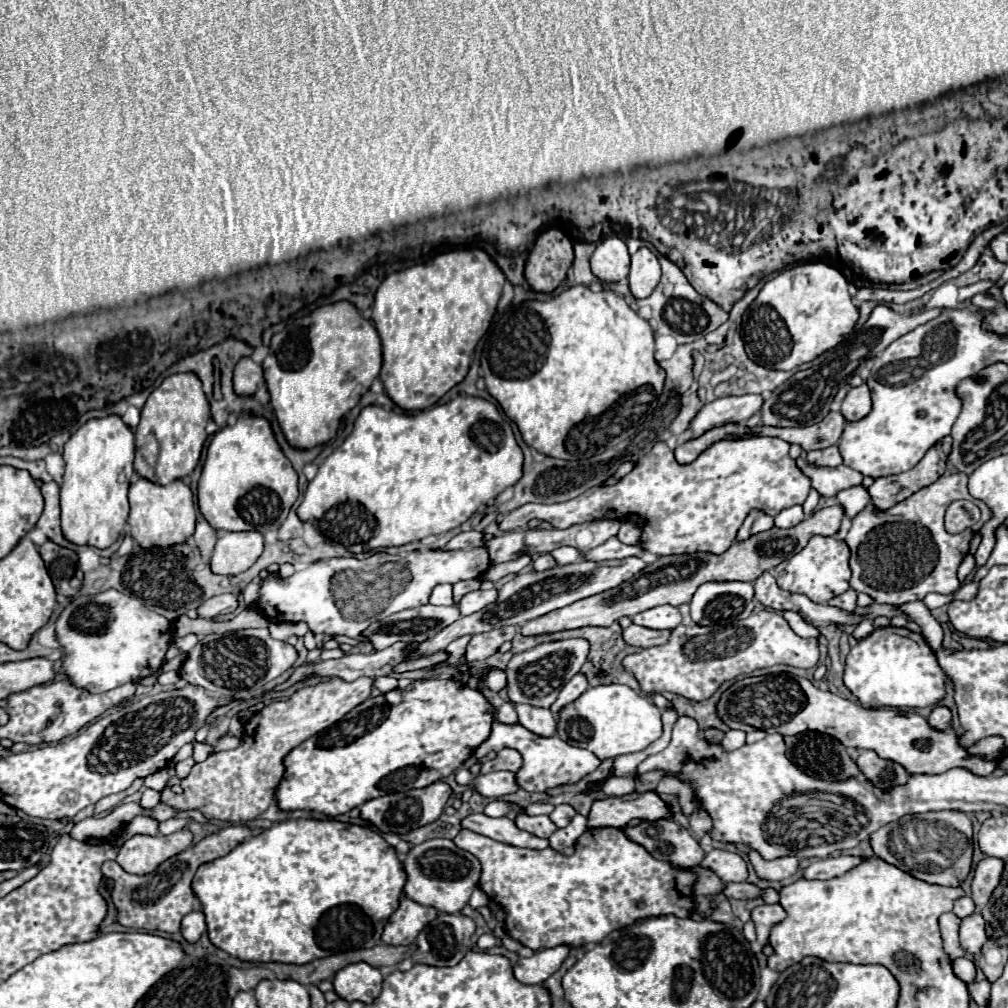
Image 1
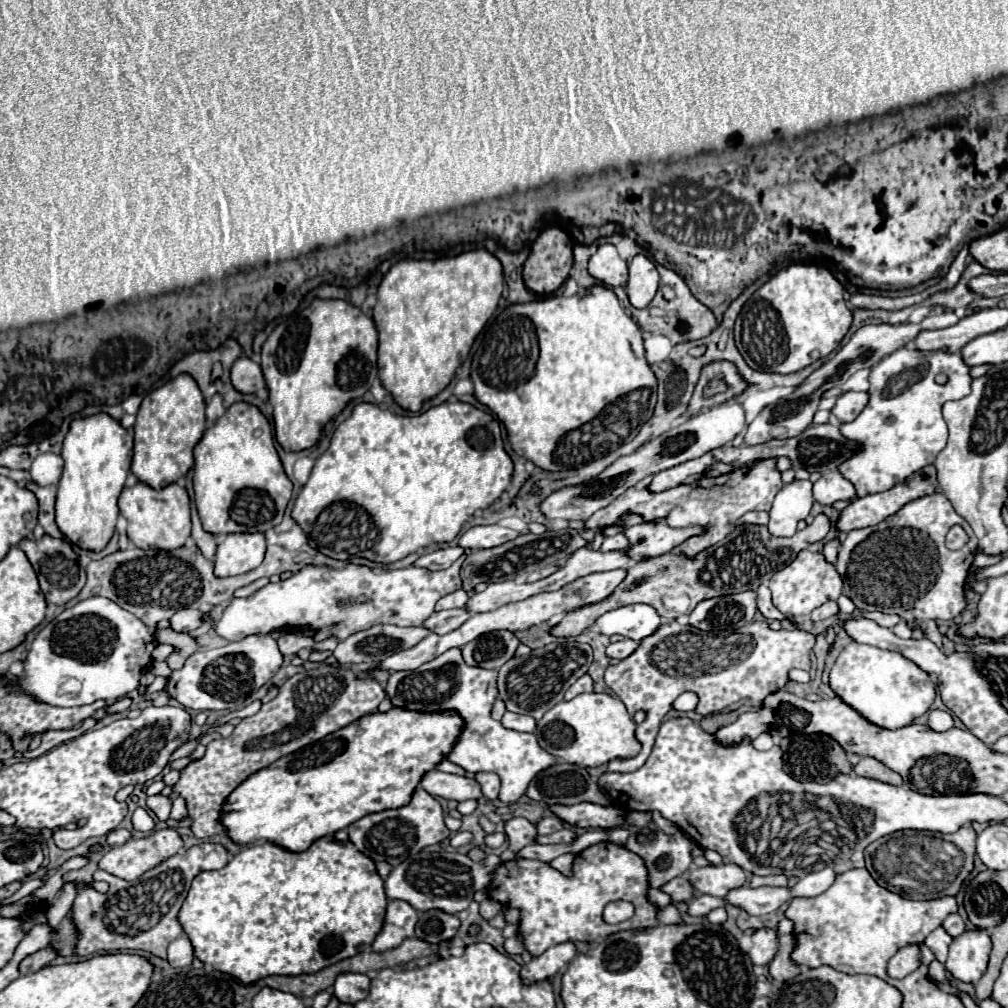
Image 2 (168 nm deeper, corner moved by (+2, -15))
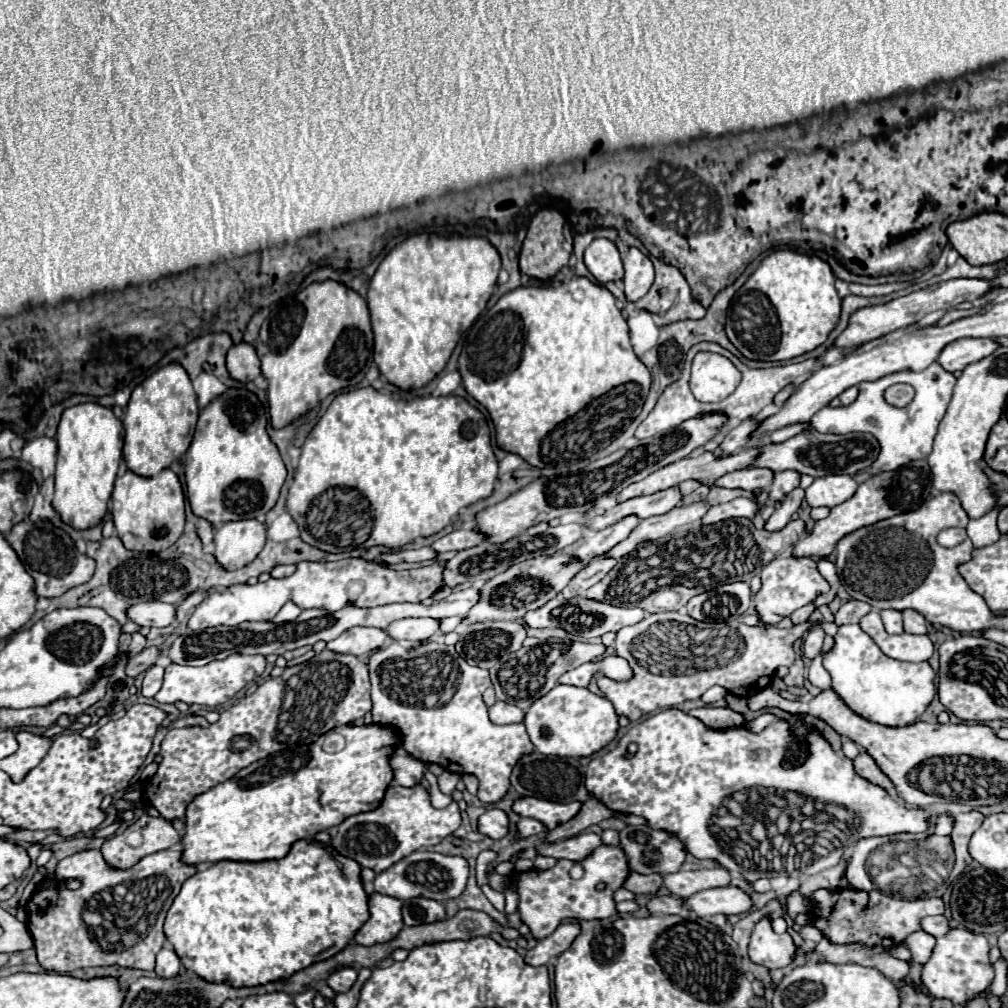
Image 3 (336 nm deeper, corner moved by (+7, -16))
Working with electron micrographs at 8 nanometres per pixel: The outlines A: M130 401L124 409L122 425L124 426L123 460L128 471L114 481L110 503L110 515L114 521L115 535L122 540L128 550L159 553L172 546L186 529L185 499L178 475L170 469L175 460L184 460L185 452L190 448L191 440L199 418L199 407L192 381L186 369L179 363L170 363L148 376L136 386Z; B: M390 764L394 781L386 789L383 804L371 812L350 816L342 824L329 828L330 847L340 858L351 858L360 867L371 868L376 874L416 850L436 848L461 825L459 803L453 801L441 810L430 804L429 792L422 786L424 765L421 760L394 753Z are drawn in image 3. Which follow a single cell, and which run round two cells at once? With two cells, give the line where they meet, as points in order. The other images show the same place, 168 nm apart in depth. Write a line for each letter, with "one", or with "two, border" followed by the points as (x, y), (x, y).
A: two, border (169, 469), (162, 469), (152, 477), (145, 477), (128, 470)
B: two, border (393, 783), (407, 787), (417, 784), (421, 785)

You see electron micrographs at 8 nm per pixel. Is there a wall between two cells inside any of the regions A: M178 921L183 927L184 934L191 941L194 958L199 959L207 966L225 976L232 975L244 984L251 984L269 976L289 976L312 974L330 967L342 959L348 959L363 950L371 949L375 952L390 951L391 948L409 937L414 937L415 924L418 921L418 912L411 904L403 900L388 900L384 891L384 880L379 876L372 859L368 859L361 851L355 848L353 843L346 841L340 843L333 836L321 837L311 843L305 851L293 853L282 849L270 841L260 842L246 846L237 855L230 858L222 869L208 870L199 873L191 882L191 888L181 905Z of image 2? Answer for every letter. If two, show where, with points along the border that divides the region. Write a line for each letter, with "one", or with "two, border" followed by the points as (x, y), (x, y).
A: two, border (388, 900), (382, 925), (369, 945), (370, 948)

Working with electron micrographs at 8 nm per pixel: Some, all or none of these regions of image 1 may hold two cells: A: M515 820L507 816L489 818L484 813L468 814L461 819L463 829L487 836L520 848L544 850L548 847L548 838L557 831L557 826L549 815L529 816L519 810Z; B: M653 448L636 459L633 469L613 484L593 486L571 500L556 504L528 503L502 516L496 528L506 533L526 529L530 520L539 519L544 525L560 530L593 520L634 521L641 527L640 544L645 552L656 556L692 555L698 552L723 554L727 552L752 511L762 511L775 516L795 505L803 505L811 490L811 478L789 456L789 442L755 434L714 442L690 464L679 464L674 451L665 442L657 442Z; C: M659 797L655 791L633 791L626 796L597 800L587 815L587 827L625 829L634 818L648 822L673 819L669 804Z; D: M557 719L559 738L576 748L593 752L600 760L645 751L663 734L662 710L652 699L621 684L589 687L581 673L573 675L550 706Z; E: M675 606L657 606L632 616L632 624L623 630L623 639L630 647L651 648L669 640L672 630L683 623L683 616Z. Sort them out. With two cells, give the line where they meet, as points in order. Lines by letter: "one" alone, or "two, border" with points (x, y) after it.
A: two, border (514, 820), (514, 823), (521, 829), (547, 839)
B: one
C: one
D: two, border (590, 687), (566, 706), (558, 714), (558, 717)
E: two, border (632, 624), (635, 623), (652, 629), (668, 629), (671, 631)

